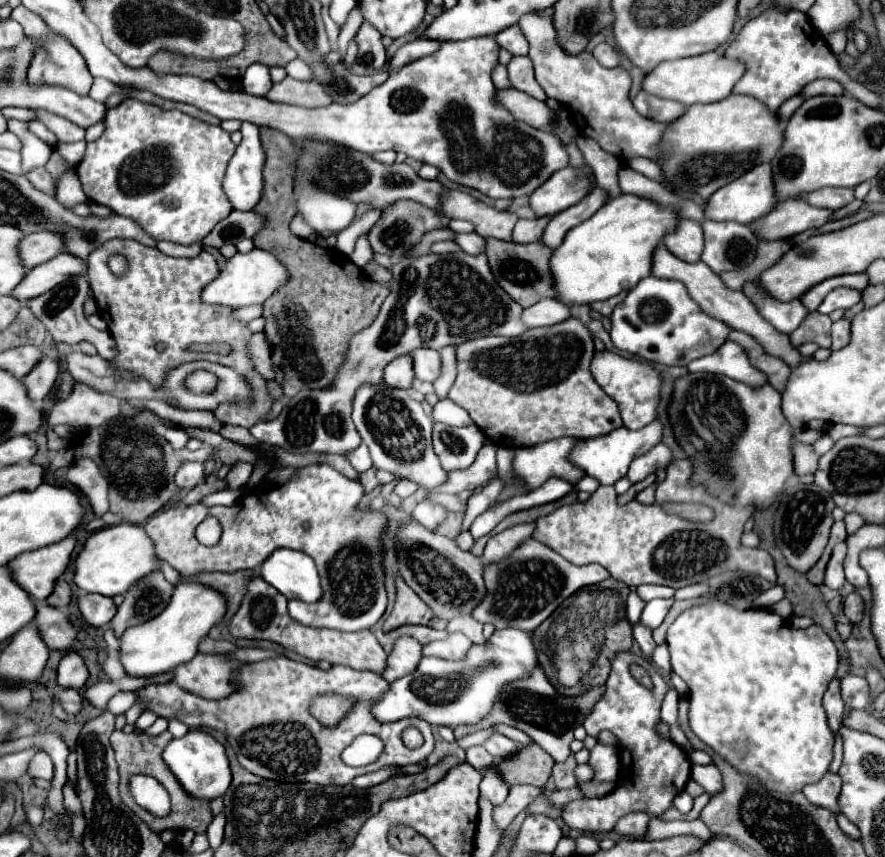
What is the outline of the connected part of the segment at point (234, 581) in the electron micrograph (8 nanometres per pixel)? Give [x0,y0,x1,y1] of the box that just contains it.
[180,570,252,622]

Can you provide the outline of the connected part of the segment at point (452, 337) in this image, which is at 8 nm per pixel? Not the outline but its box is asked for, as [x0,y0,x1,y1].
[250,250,526,454]

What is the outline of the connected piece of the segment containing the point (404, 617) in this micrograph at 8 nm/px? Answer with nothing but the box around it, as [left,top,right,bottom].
[384,578,448,632]

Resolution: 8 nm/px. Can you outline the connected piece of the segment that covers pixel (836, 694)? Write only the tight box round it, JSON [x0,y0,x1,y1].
[824,680,844,732]

